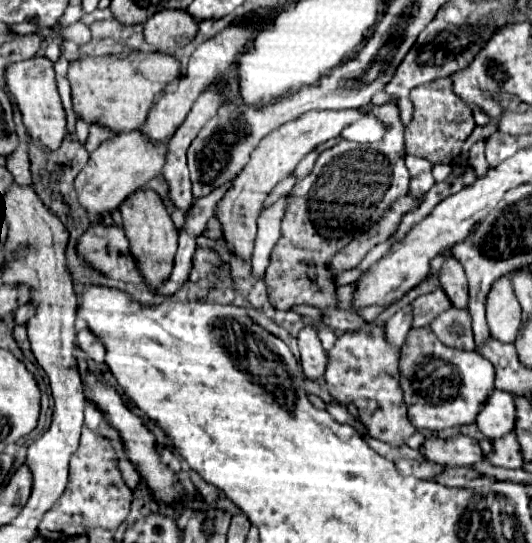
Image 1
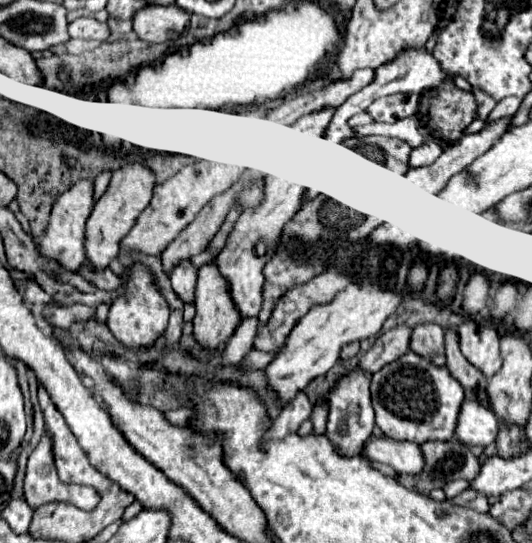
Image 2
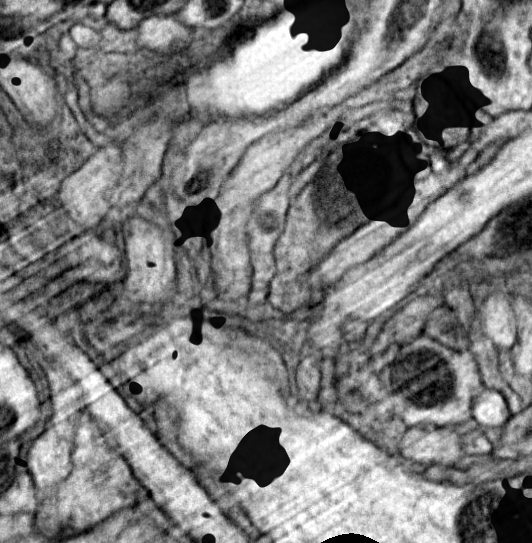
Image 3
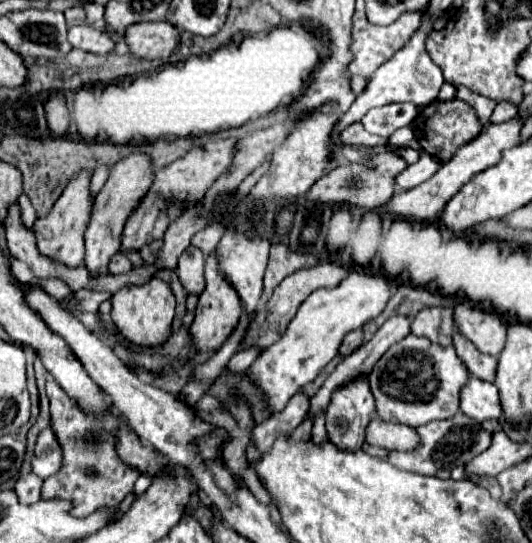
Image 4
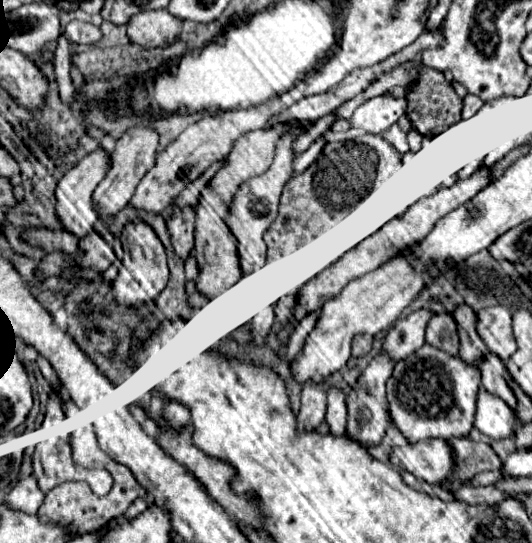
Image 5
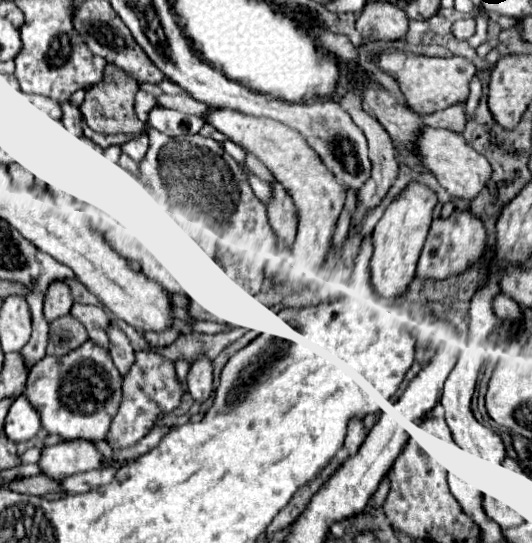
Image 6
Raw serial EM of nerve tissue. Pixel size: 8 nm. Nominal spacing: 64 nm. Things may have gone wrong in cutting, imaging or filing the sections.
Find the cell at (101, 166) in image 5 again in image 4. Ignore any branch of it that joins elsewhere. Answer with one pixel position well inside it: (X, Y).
(62, 235)

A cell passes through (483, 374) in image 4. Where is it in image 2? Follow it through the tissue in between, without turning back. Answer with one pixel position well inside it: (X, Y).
(458, 366)

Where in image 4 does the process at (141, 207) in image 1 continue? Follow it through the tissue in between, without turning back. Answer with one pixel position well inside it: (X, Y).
(144, 313)

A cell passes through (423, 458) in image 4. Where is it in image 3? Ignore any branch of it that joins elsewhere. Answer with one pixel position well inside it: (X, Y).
(478, 444)

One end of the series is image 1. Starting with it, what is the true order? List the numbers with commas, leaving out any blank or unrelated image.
1, 6, 3, 5, 2, 4

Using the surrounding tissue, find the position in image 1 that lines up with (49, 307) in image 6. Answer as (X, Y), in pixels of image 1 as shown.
(465, 298)

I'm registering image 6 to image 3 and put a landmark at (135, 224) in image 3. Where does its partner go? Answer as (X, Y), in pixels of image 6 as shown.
(419, 207)

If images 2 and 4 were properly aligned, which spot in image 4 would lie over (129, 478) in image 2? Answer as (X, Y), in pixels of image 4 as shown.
(136, 459)

